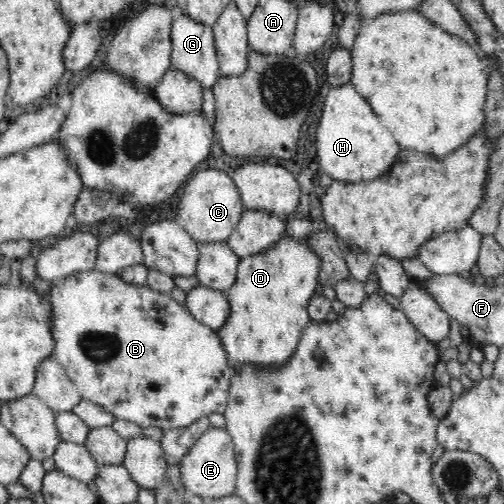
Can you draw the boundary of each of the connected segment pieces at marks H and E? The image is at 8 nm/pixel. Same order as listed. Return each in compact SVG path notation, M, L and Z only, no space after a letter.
M352 84L334 86L326 100L318 126L312 130L316 138L316 156L319 168L331 176L334 181L358 184L371 181L392 168L401 151L392 138L388 138L388 130L380 124L376 114L368 110L368 104L352 90Z
M210 427L200 435L188 454L180 460L180 482L189 494L200 498L220 498L235 494L238 472L233 440L226 428Z

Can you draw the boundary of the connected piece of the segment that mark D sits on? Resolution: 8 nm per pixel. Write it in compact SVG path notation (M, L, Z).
M284 236L266 252L250 254L239 260L236 280L224 292L230 306L229 319L216 331L220 337L222 349L228 357L229 368L236 370L238 366L248 364L248 366L259 366L260 369L276 369L293 358L302 334L311 322L308 306L310 299L315 296L319 266L319 256L309 250L307 239L296 240L291 236Z

